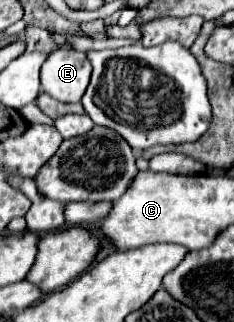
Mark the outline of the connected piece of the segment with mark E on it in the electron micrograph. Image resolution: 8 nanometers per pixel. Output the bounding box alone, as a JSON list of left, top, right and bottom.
[41,46,91,102]

